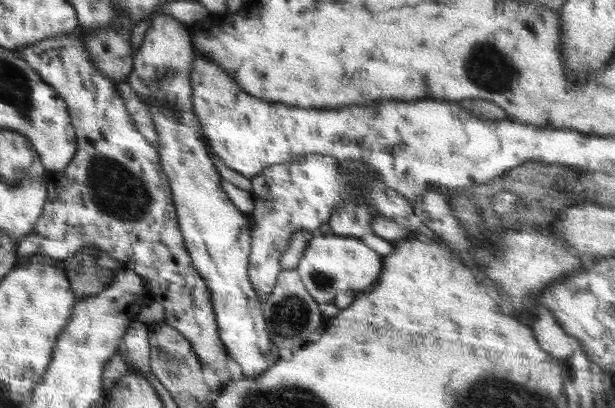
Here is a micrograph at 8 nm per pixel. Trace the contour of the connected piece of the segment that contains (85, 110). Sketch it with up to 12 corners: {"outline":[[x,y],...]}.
{"outline":[[76,32],[23,46],[77,149],[16,264],[102,250],[232,379],[157,148]]}

